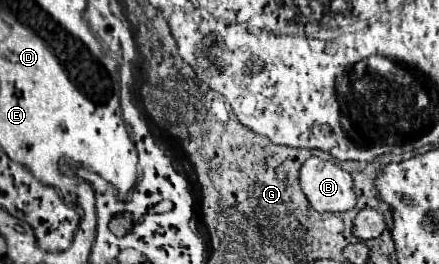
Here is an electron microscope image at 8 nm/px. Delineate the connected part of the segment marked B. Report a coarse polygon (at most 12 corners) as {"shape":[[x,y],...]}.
{"shape":[[309,158],[301,190],[317,212],[357,204],[353,178],[333,162]]}

